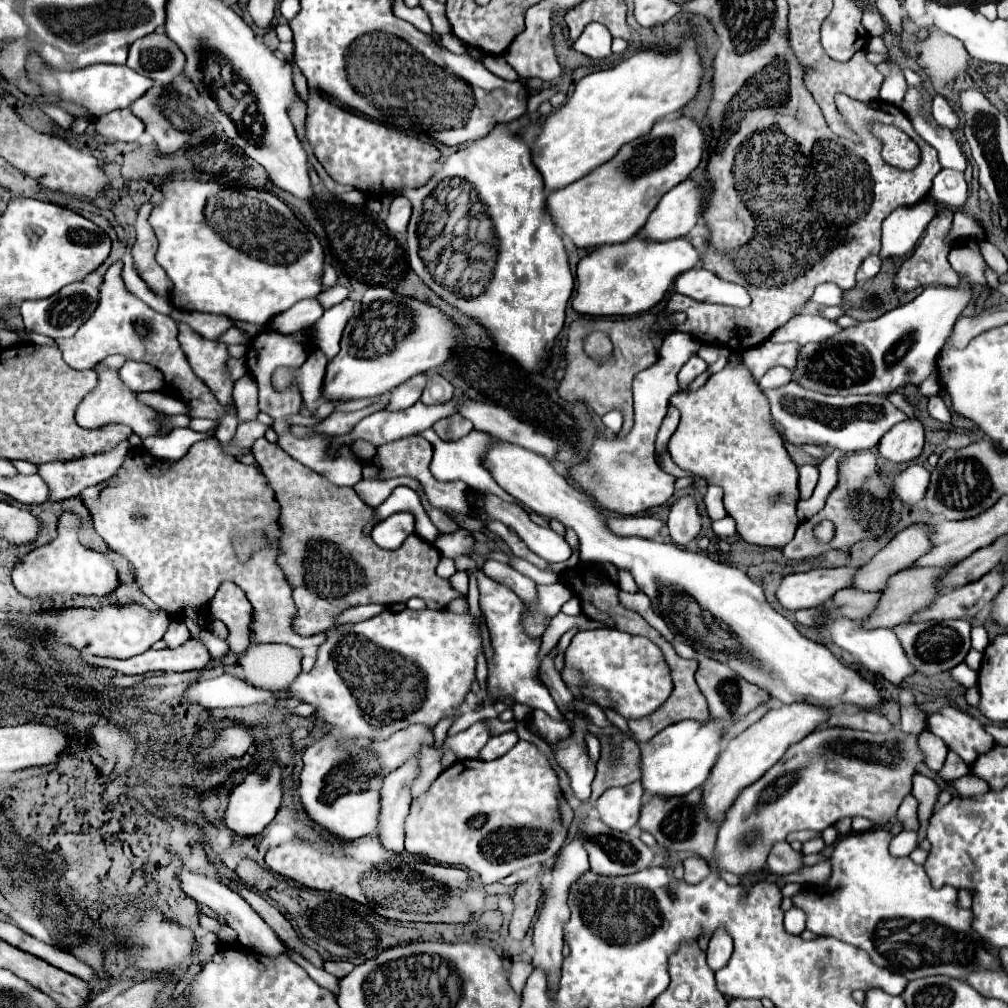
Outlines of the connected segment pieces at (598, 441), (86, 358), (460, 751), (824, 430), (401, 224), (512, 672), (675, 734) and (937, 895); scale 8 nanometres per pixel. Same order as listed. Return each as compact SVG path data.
M668 333L662 347L656 353L656 363L646 367L634 377L634 427L626 433L602 433L594 439L588 457L570 469L572 481L576 481L584 493L588 493L602 509L618 515L636 515L646 509L664 505L674 493L674 477L664 473L654 461L654 441L662 419L668 409L668 399L680 387L676 383L676 371L700 349L700 341L686 333Z
M122 261L114 263L106 275L104 283L100 287L100 299L98 307L92 313L92 317L78 329L76 337L72 339L58 339L58 347L64 355L64 361L74 369L92 369L98 361L102 361L108 355L124 355L128 361L140 361L156 367L164 375L166 393L178 397L188 407L188 417L202 417L202 419L220 419L220 425L216 431L216 438L221 443L230 443L238 427L236 417L224 415L222 405L216 401L216 397L210 393L210 389L194 375L190 369L186 355L182 353L178 345L178 325L172 317L160 315L152 311L146 303L142 303L138 297L130 295L124 289L124 281L120 277Z
M484 721L474 723L472 727L468 727L466 731L448 737L448 741L444 741L444 747L454 751L458 755L458 759L478 759L480 749L486 745L486 741L490 739L488 735L488 727L484 725Z
M796 381L778 389L764 389L762 393L770 401L770 415L774 425L780 425L782 439L792 445L828 445L842 453L864 451L876 447L880 437L892 429L892 425L906 419L906 415L896 409L886 395L830 397L808 391Z
M398 195L394 197L390 209L388 209L388 217L386 217L386 227L388 227L388 233L398 237L398 235L404 235L406 233L406 227L408 227L408 221L410 221L410 203L406 197Z
M468 556L454 559L454 563L457 571L468 569L468 567L476 571L478 589L480 589L480 609L484 613L486 627L490 631L490 641L494 647L494 659L492 659L492 663L488 663L488 691L490 691L490 695L496 701L502 695L512 695L512 699L516 703L524 703L532 709L544 709L552 719L566 721L564 715L558 713L554 699L548 695L548 689L538 679L538 665L540 663L538 663L536 655L540 649L540 639L530 639L522 631L522 625L520 625L520 617L522 617L522 609L524 609L522 599L516 597L516 593L510 591L506 585L496 583L494 579L486 577Z
M710 719L708 723L696 721L680 721L666 729L662 729L654 739L640 743L640 781L644 779L644 791L650 795L658 795L662 799L684 797L696 787L700 787L718 759L720 739L722 739L722 723Z
M876 827L874 831L870 829L862 833L848 833L834 843L834 849L830 853L830 863L832 863L830 879L824 885L820 885L820 889L808 887L792 897L794 907L806 913L806 929L810 929L814 935L828 935L868 951L868 955L876 965L892 969L904 975L908 981L930 975L948 975L964 979L978 965L982 965L984 969L1000 967L998 957L992 957L986 951L982 939L978 949L978 935L970 927L972 911L956 907L956 889L948 885L934 889L924 867L912 863L910 857L898 859L888 853L888 841L890 833L882 827Z

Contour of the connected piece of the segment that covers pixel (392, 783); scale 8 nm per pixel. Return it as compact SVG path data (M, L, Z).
M404 763L390 775L386 775L380 789L380 813L378 813L378 839L384 849L400 855L404 853L404 821L408 817L410 795L408 783L416 775L412 763Z

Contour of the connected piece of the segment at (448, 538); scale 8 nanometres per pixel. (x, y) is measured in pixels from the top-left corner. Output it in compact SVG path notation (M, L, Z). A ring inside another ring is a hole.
M460 529L452 535L440 533L434 541L434 547L444 555L444 557L458 557L458 555L468 555L472 551L474 539L468 535L466 529Z

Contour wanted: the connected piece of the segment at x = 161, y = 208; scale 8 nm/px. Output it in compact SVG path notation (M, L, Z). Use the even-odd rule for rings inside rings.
M168 179L162 183L160 187L162 199L154 205L152 215L150 215L150 225L156 233L158 239L158 251L156 251L156 261L158 265L168 273L168 277L174 283L174 291L172 291L172 305L176 309L184 309L184 311L200 311L200 313L216 313L216 315L226 315L232 321L246 321L246 323L254 323L254 325L266 325L274 315L278 315L280 311L290 309L294 303L298 303L300 299L308 299L308 297L316 297L322 291L322 263L324 263L324 251L322 245L318 243L318 239L314 237L314 233L310 229L306 229L296 215L286 207L286 203L282 203L278 197L274 197L268 191L258 191L258 189L250 189L244 187L244 191L240 187L224 187L220 183L204 183L204 181L196 181L196 179Z

